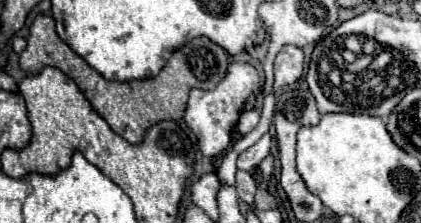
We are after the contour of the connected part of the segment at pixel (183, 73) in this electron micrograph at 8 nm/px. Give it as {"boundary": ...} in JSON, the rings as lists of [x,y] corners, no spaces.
{"boundary":[[[36,17],[28,33],[28,47],[20,55],[20,69],[26,71],[28,75],[38,75],[44,67],[50,65],[50,67],[60,69],[68,77],[72,77],[74,83],[80,87],[80,91],[90,101],[92,109],[100,113],[100,117],[110,125],[114,133],[118,133],[132,145],[142,141],[144,129],[148,129],[150,125],[156,125],[158,121],[168,121],[168,119],[174,119],[174,121],[182,119],[190,89],[194,87],[214,89],[226,75],[228,63],[230,63],[228,55],[222,47],[214,45],[206,37],[198,37],[198,39],[192,39],[182,49],[174,51],[166,67],[154,79],[130,81],[130,83],[106,81],[56,35],[52,17]]]}

